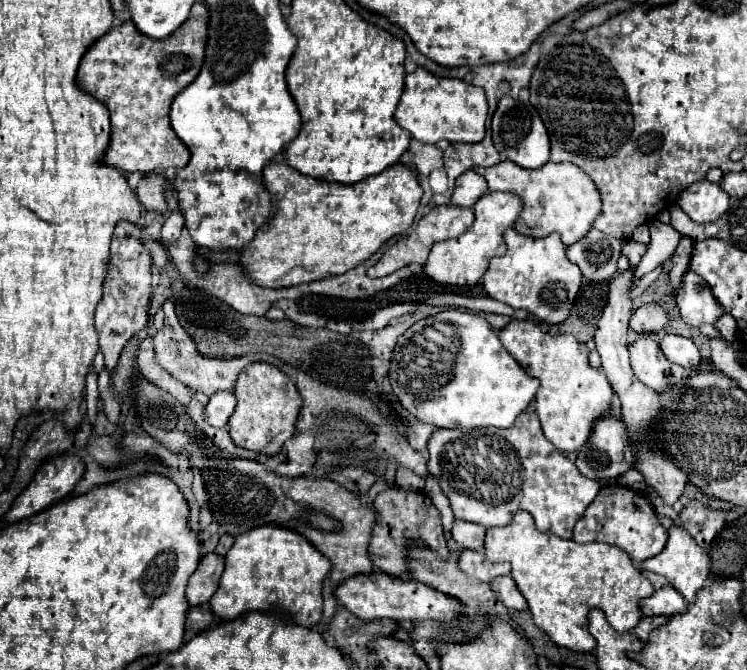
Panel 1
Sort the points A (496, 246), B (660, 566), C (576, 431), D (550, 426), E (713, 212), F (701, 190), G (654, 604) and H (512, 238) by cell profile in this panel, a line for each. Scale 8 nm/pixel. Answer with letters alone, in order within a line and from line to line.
A
B
C D
E F
G
H

